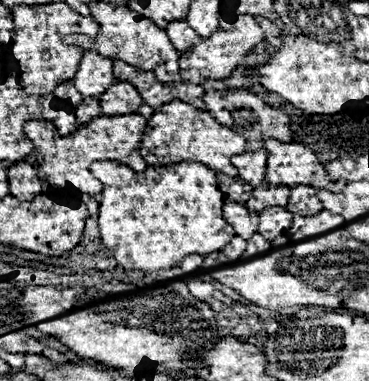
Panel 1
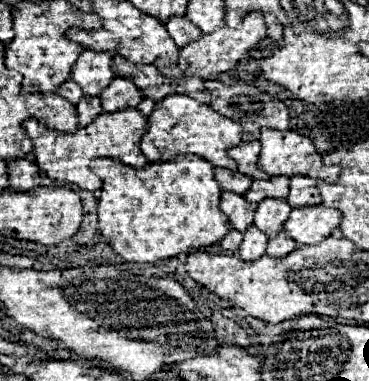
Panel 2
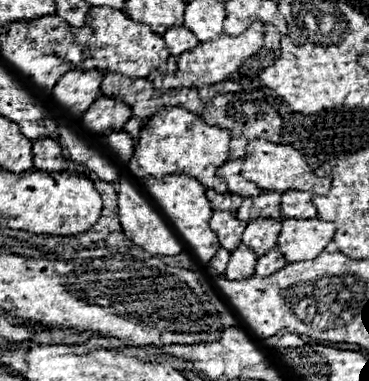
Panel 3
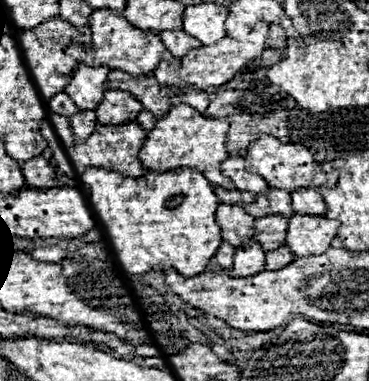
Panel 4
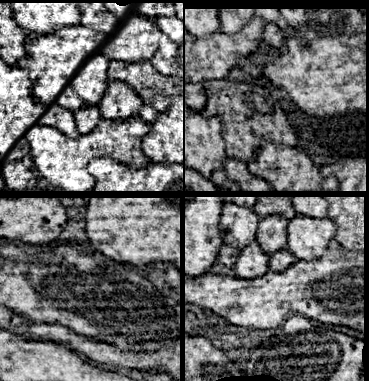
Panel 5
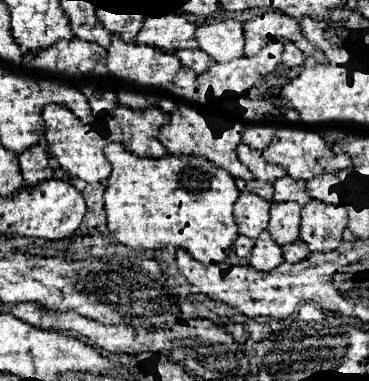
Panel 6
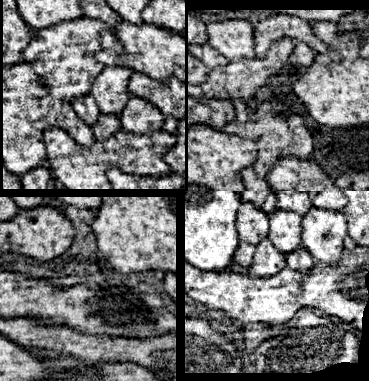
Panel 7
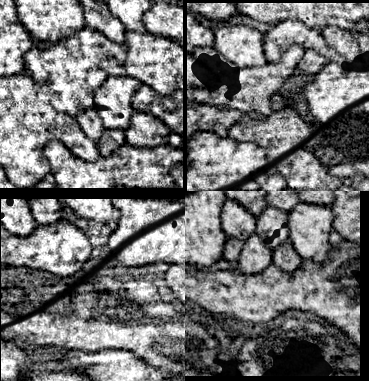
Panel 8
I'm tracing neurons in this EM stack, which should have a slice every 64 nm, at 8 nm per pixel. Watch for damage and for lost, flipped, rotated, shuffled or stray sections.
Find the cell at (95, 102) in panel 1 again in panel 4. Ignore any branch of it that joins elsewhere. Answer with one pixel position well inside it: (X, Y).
(84, 124)

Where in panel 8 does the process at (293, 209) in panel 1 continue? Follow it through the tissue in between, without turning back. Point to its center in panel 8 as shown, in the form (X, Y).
(313, 193)

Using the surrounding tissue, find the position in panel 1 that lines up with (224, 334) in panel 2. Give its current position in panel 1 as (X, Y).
(219, 321)

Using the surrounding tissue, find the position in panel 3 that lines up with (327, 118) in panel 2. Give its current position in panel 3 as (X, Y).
(316, 127)

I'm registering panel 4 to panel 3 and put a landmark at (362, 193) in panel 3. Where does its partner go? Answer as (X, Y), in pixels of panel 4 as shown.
(366, 187)

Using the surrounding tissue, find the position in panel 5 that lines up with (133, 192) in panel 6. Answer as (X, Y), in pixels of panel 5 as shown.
(117, 209)

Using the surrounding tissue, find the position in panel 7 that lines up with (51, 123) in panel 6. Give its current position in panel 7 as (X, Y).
(50, 145)

